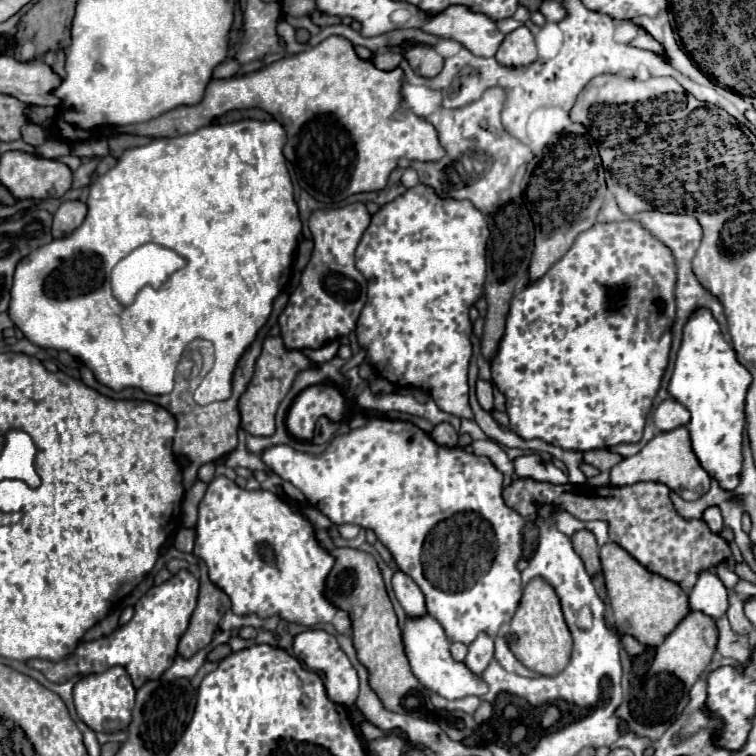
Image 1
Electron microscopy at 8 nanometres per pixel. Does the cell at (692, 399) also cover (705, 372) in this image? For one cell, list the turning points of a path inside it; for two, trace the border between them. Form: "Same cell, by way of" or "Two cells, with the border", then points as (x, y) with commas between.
Same cell, by way of (698, 385)

